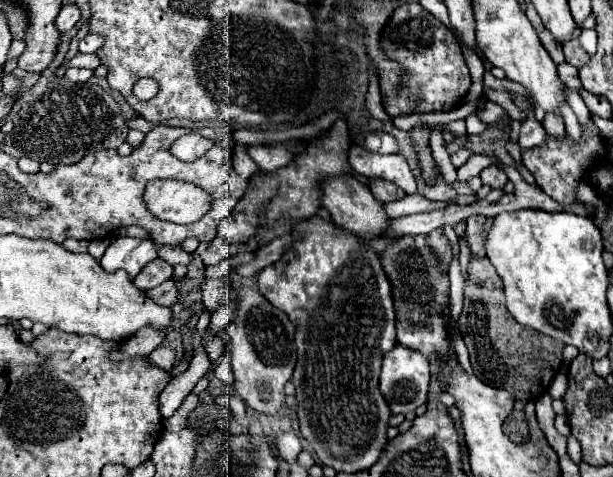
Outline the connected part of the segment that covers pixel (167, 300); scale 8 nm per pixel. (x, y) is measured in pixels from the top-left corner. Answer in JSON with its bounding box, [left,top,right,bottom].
[144,280,178,306]

